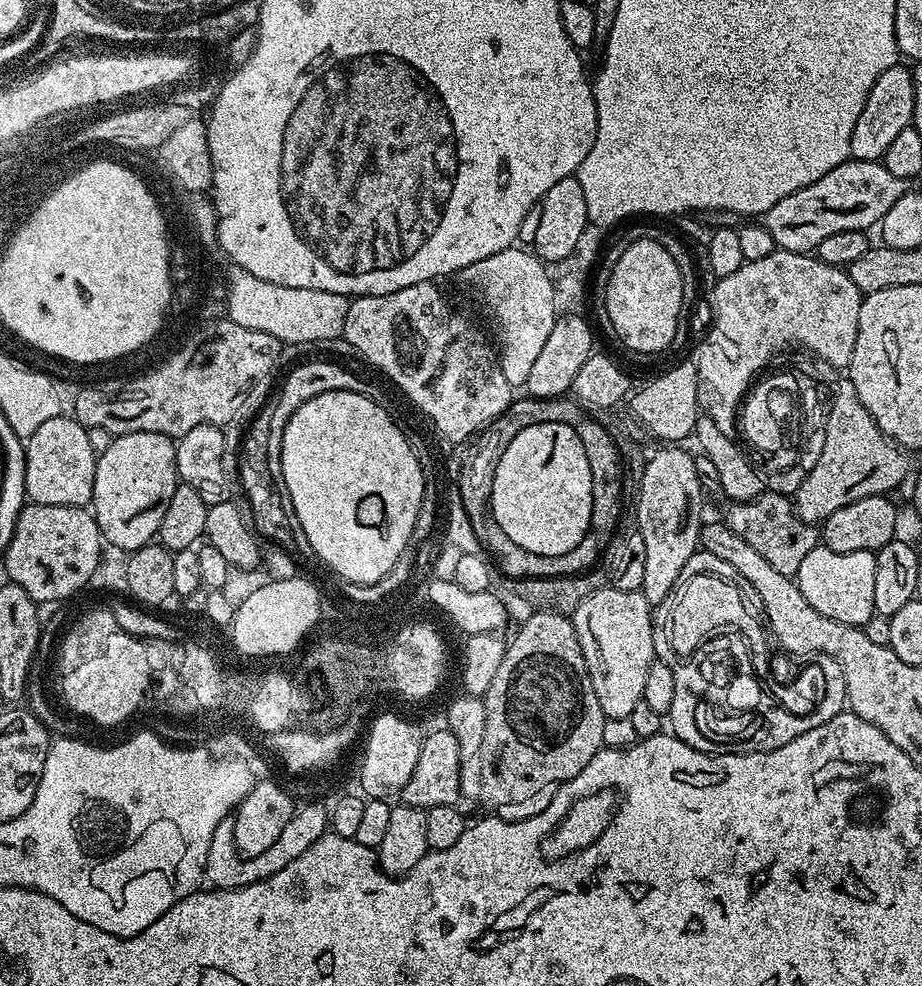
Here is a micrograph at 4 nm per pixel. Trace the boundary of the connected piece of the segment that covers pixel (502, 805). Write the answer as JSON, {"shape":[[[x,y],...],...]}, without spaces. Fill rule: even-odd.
{"shape":[[[544,609],[533,611],[532,616],[519,625],[516,631],[518,631],[516,637],[507,641],[502,666],[498,666],[498,674],[494,674],[494,682],[490,682],[490,690],[482,697],[486,706],[486,735],[482,738],[482,786],[478,800],[479,803],[482,802],[488,807],[489,813],[499,814],[504,818],[523,820],[526,816],[533,816],[546,810],[546,806],[550,806],[556,791],[566,782],[570,782],[570,778],[582,774],[582,770],[586,770],[590,758],[594,758],[600,753],[601,748],[604,747],[602,726],[606,717],[602,706],[598,706],[598,698],[594,695],[594,686],[590,686],[590,674],[586,670],[586,658],[582,654],[578,634],[573,628],[571,619],[565,613],[550,612]]]}

